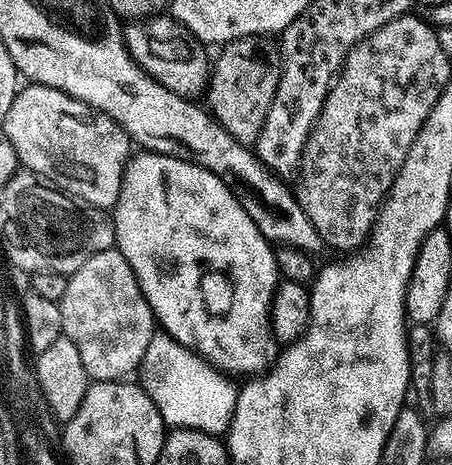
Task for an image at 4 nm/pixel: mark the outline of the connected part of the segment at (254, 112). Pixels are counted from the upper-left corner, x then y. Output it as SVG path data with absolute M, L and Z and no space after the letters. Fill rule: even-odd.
M244 39L232 45L222 46L219 62L213 65L213 76L209 86L210 112L221 128L237 143L248 147L259 145L259 136L267 122L273 99L277 95L281 69L278 64L263 58L263 49L258 40Z

